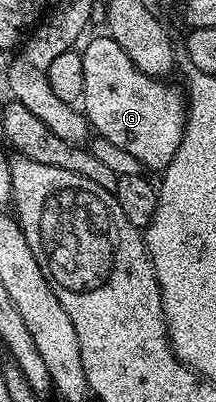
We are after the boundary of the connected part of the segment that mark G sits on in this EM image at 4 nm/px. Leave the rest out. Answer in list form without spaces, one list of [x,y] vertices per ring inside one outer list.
[[[102,35],[80,50],[83,63],[84,116],[105,141],[122,149],[149,169],[164,170],[175,155],[185,133],[187,105],[165,86],[162,80],[139,72],[125,60],[125,52],[112,37]]]

